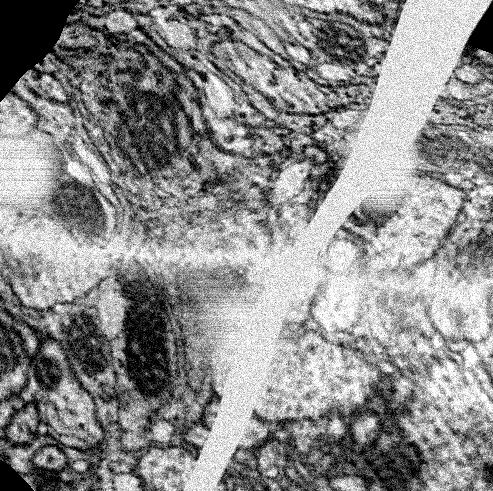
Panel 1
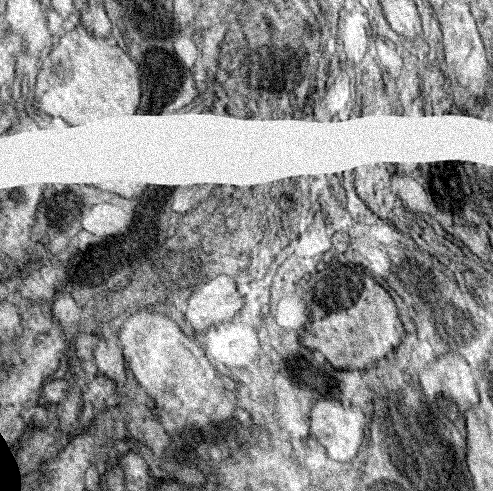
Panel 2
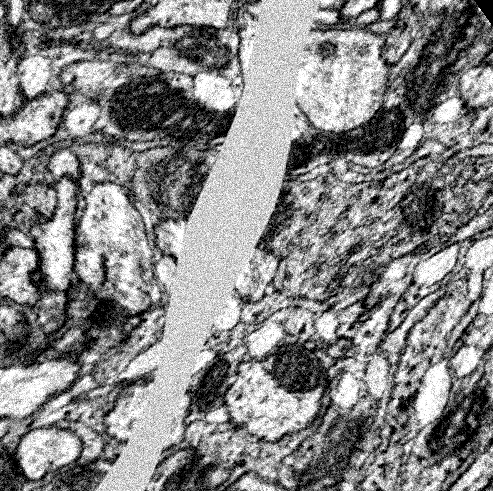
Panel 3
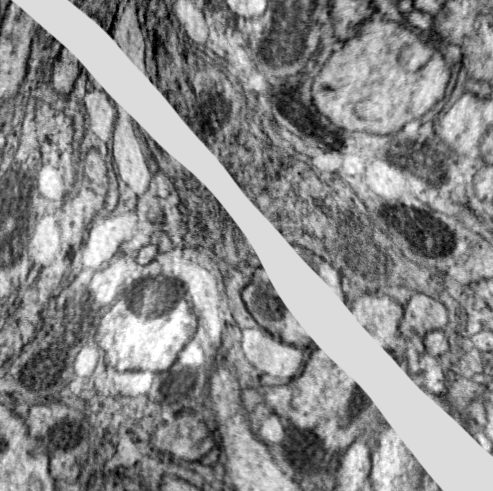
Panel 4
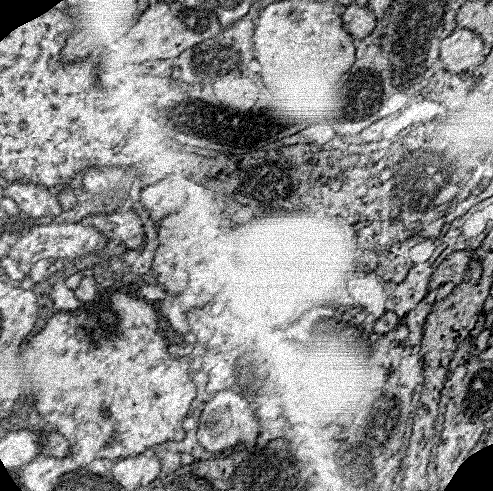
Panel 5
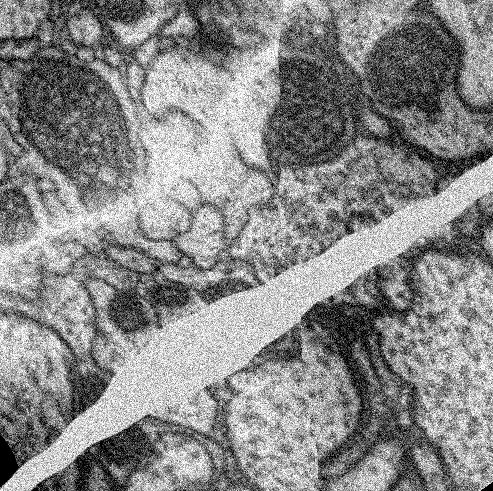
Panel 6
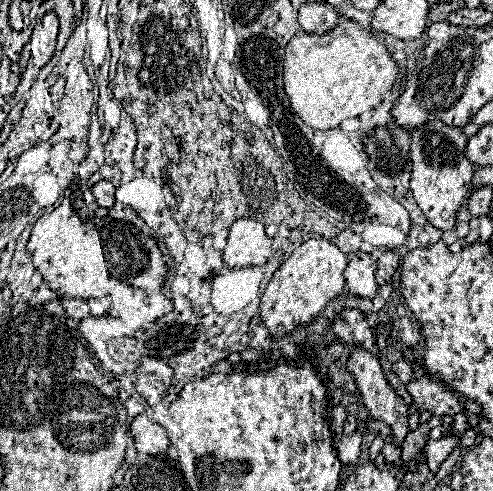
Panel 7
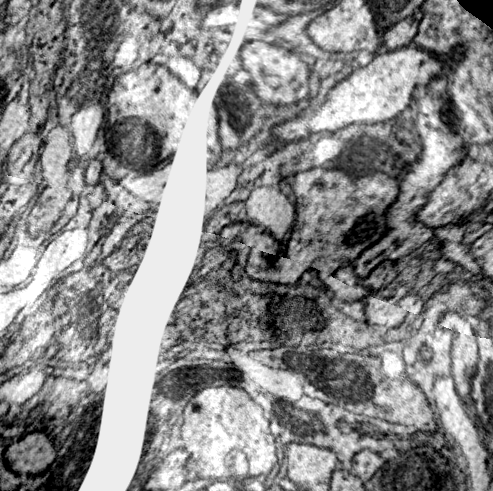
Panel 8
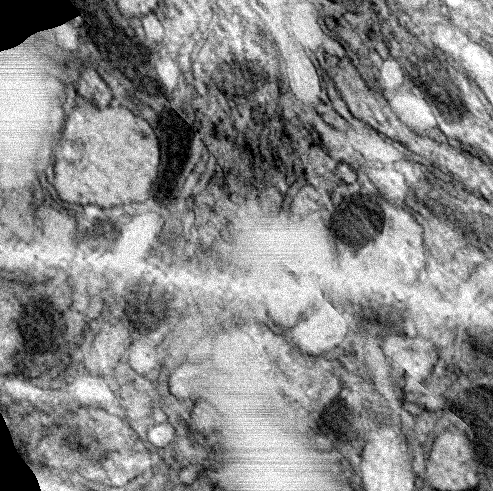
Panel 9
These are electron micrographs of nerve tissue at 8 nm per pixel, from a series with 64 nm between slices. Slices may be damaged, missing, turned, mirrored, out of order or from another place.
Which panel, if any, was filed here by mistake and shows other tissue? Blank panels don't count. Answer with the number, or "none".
6

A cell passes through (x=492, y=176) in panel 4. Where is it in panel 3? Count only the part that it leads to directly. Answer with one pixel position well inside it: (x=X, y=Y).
(x=130, y=3)

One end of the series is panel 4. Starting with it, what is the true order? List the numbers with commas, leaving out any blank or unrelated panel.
4, 8, 9, 3, 2, 1, 5, 7

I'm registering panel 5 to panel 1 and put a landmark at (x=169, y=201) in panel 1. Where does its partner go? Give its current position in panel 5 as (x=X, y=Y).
(x=359, y=192)

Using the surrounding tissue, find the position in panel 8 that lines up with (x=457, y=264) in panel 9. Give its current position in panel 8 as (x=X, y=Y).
(x=136, y=29)

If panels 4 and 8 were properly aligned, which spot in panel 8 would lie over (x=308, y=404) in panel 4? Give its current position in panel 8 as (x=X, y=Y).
(x=325, y=196)

